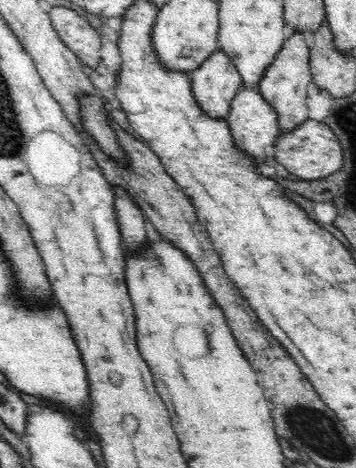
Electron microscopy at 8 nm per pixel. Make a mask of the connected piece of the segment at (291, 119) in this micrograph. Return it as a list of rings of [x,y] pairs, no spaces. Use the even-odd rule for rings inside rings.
[[[290,32],[290,36],[284,41],[279,53],[272,60],[271,65],[265,70],[264,78],[260,80],[258,86],[264,101],[275,108],[276,115],[279,115],[279,126],[285,130],[294,130],[308,116],[308,90],[312,86],[311,58],[309,58],[309,48],[303,32]]]

